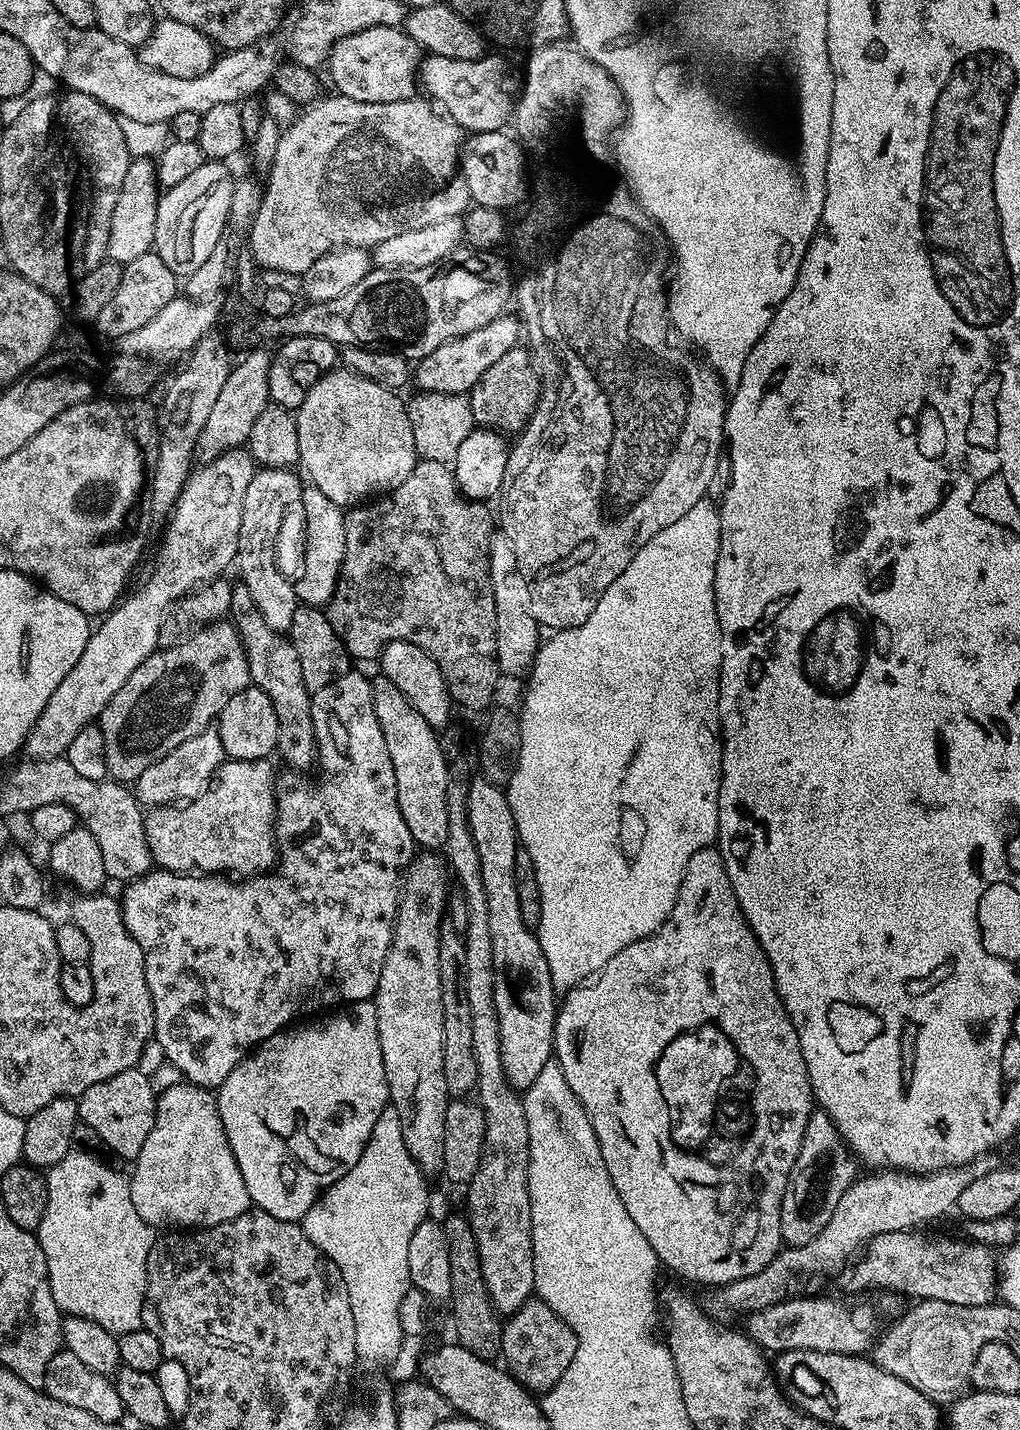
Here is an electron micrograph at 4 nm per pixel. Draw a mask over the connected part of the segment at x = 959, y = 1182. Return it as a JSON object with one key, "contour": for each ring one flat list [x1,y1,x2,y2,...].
{"contour":[[985,1154,969,1164,961,1164,959,1168,940,1168,937,1172,923,1174,876,1170,868,1174,872,1176,866,1177,865,1180,864,1177,857,1179,855,1184,848,1187,846,1194,842,1194,842,1202,838,1202,838,1210,834,1210,834,1218,826,1222,822,1234,810,1238,806,1246,785,1247,777,1252,758,1274,750,1274,750,1278,723,1285,719,1289,721,1302,728,1304,732,1312,758,1312,785,1299,789,1295,788,1287,791,1286,792,1280,798,1279,799,1276,808,1280,819,1272,825,1272,828,1276,839,1277,849,1267,853,1257,874,1237,887,1232,916,1230,924,1226,920,1224,926,1223,927,1220,936,1220,948,1211,953,1211,958,1198,962,1198,962,1190,966,1190,970,1182,982,1178,982,1174,997,1171,998,1163,996,1164,994,1157,995,1155]]}

